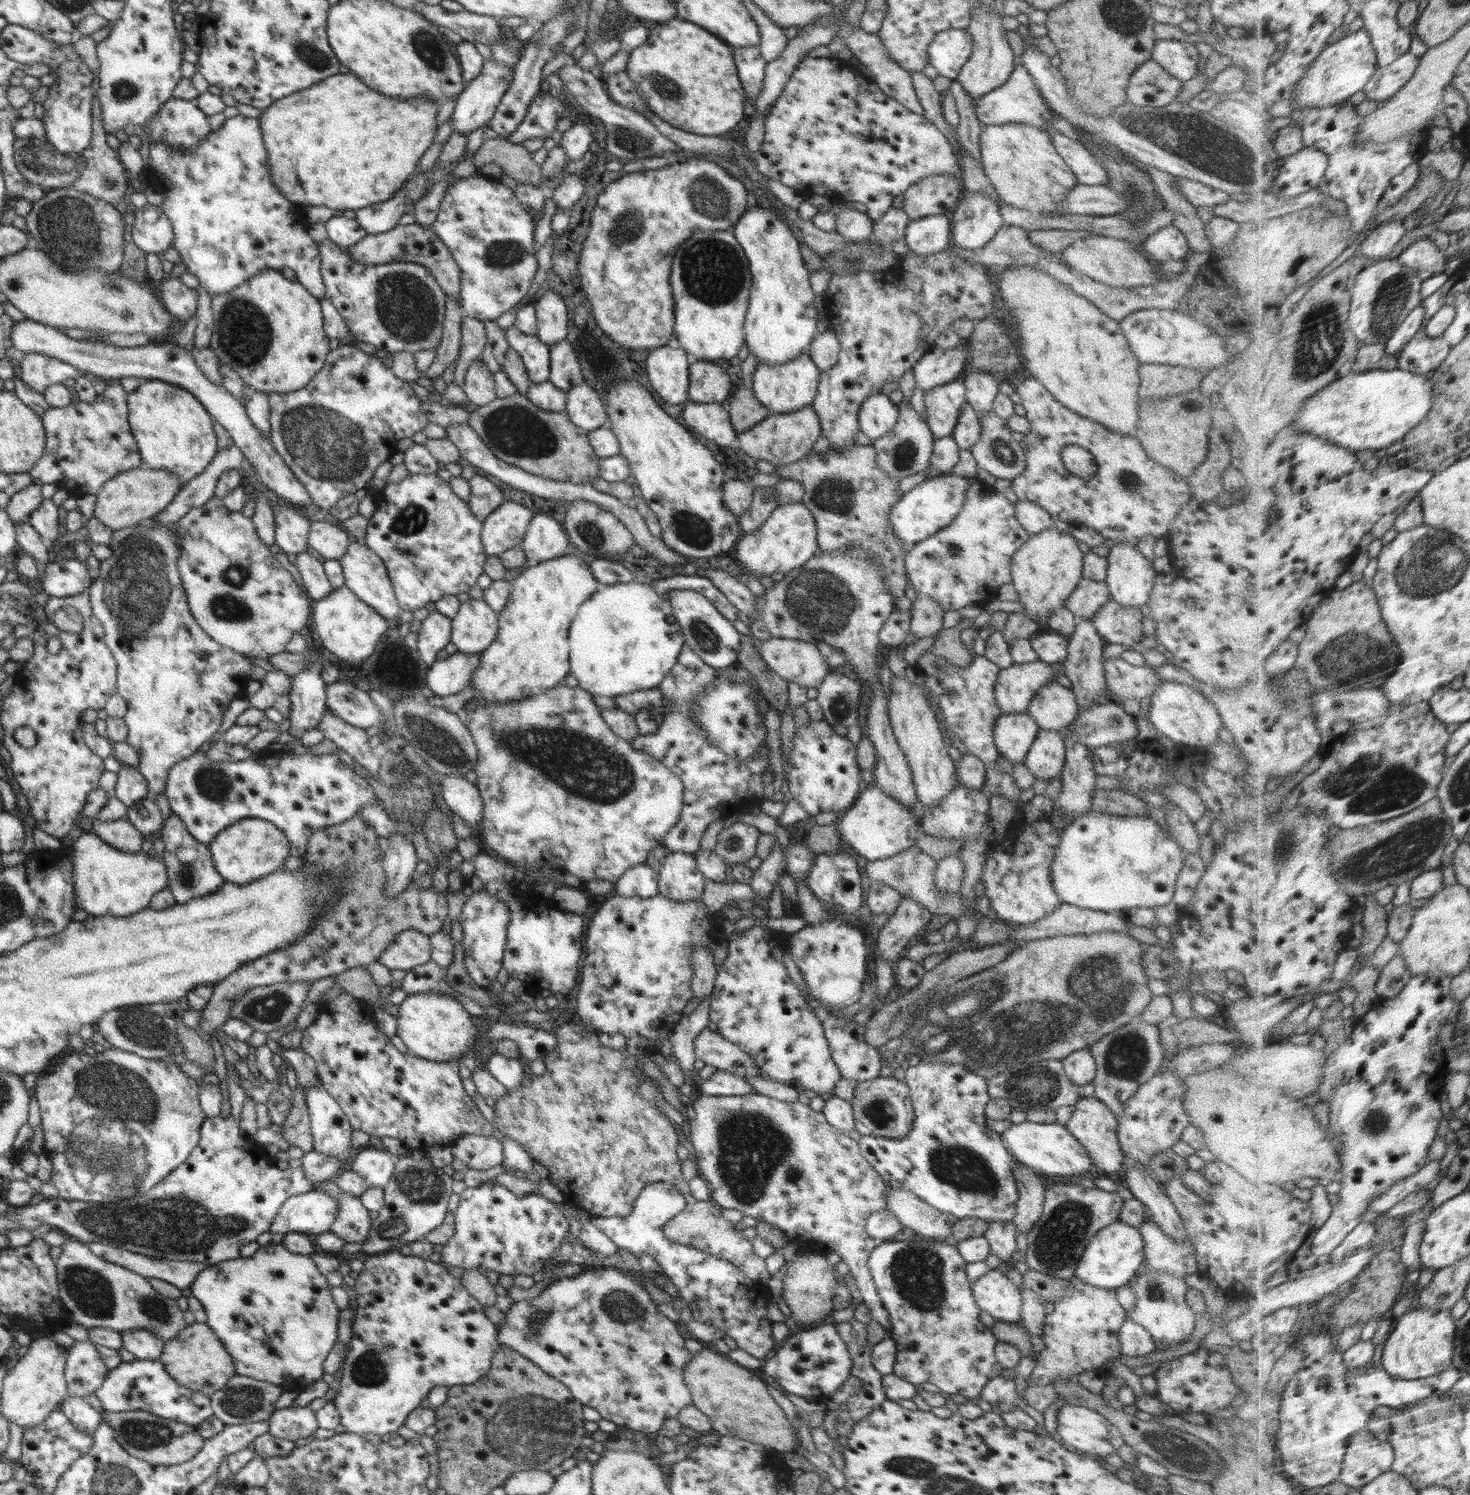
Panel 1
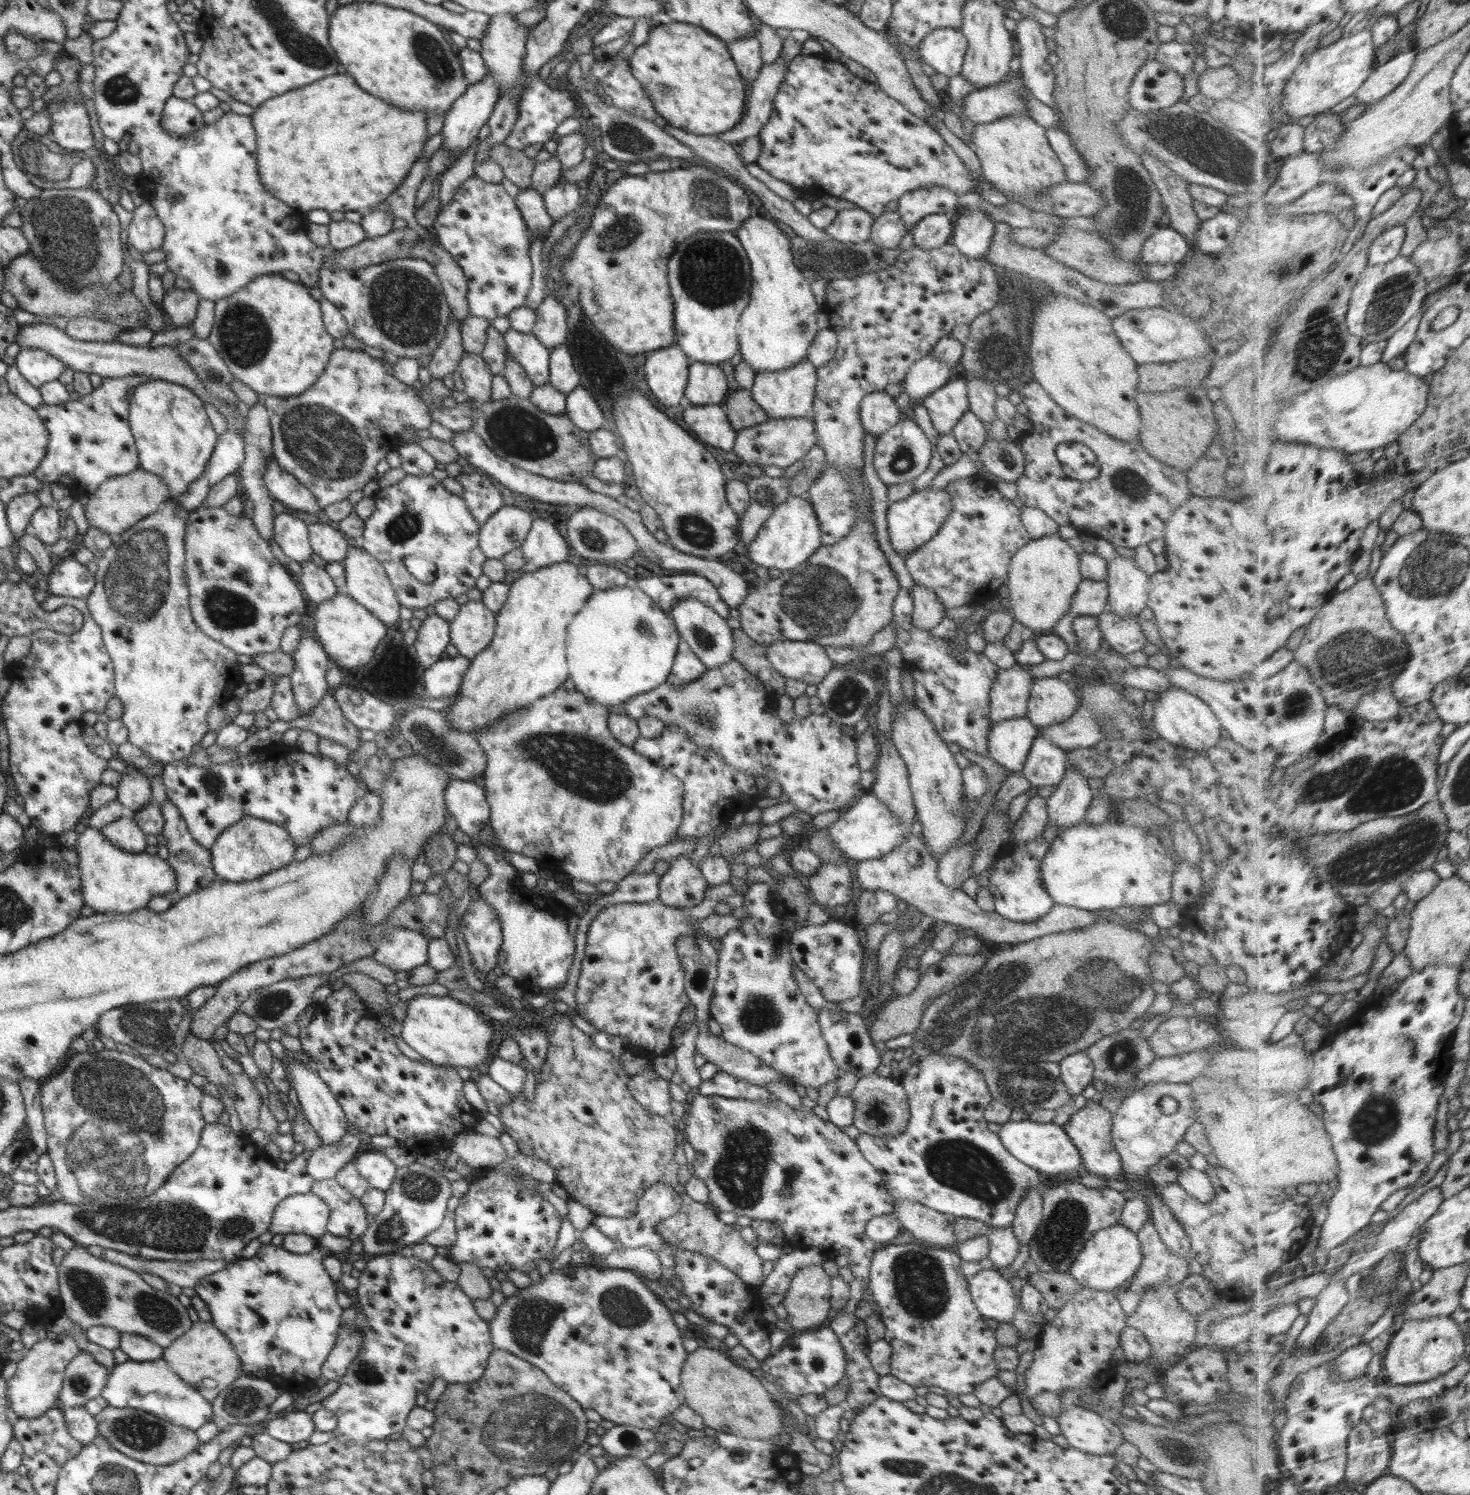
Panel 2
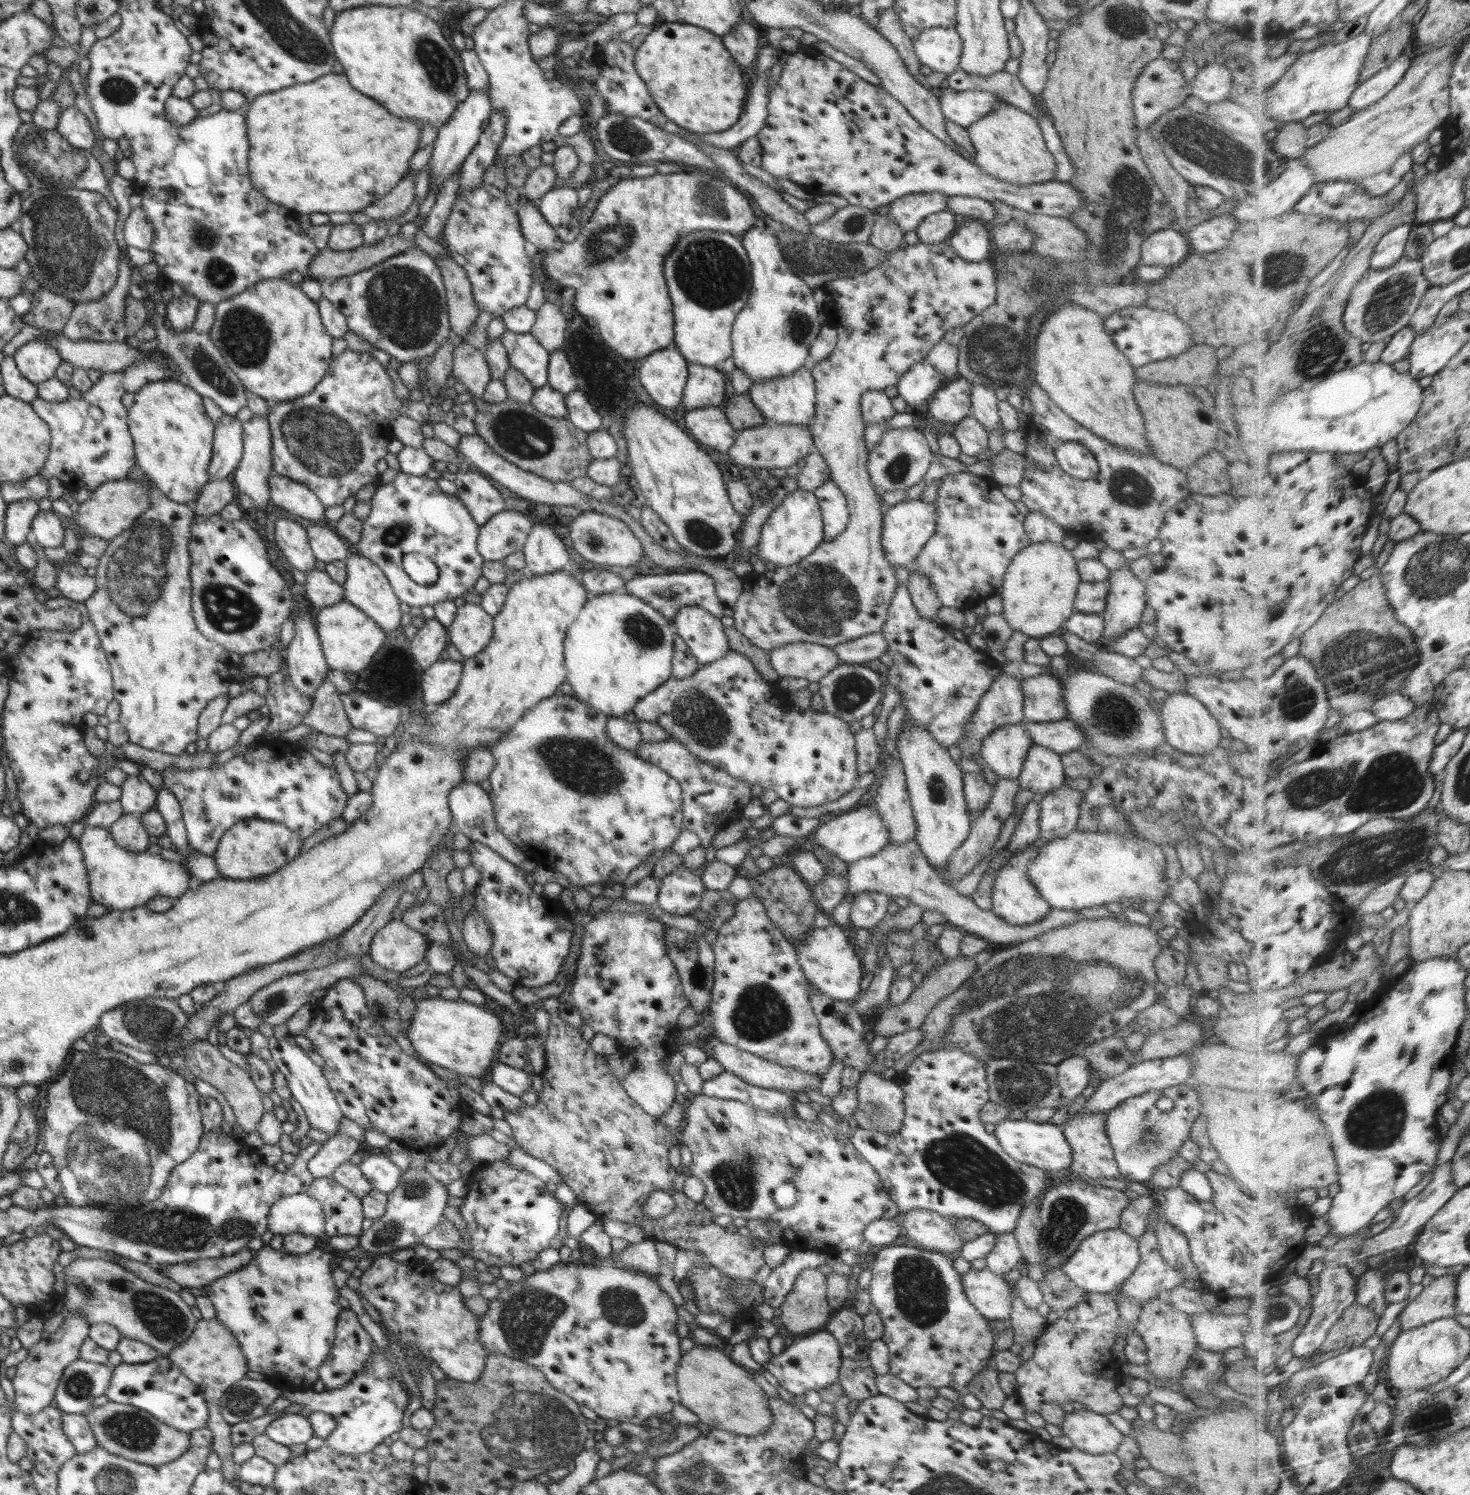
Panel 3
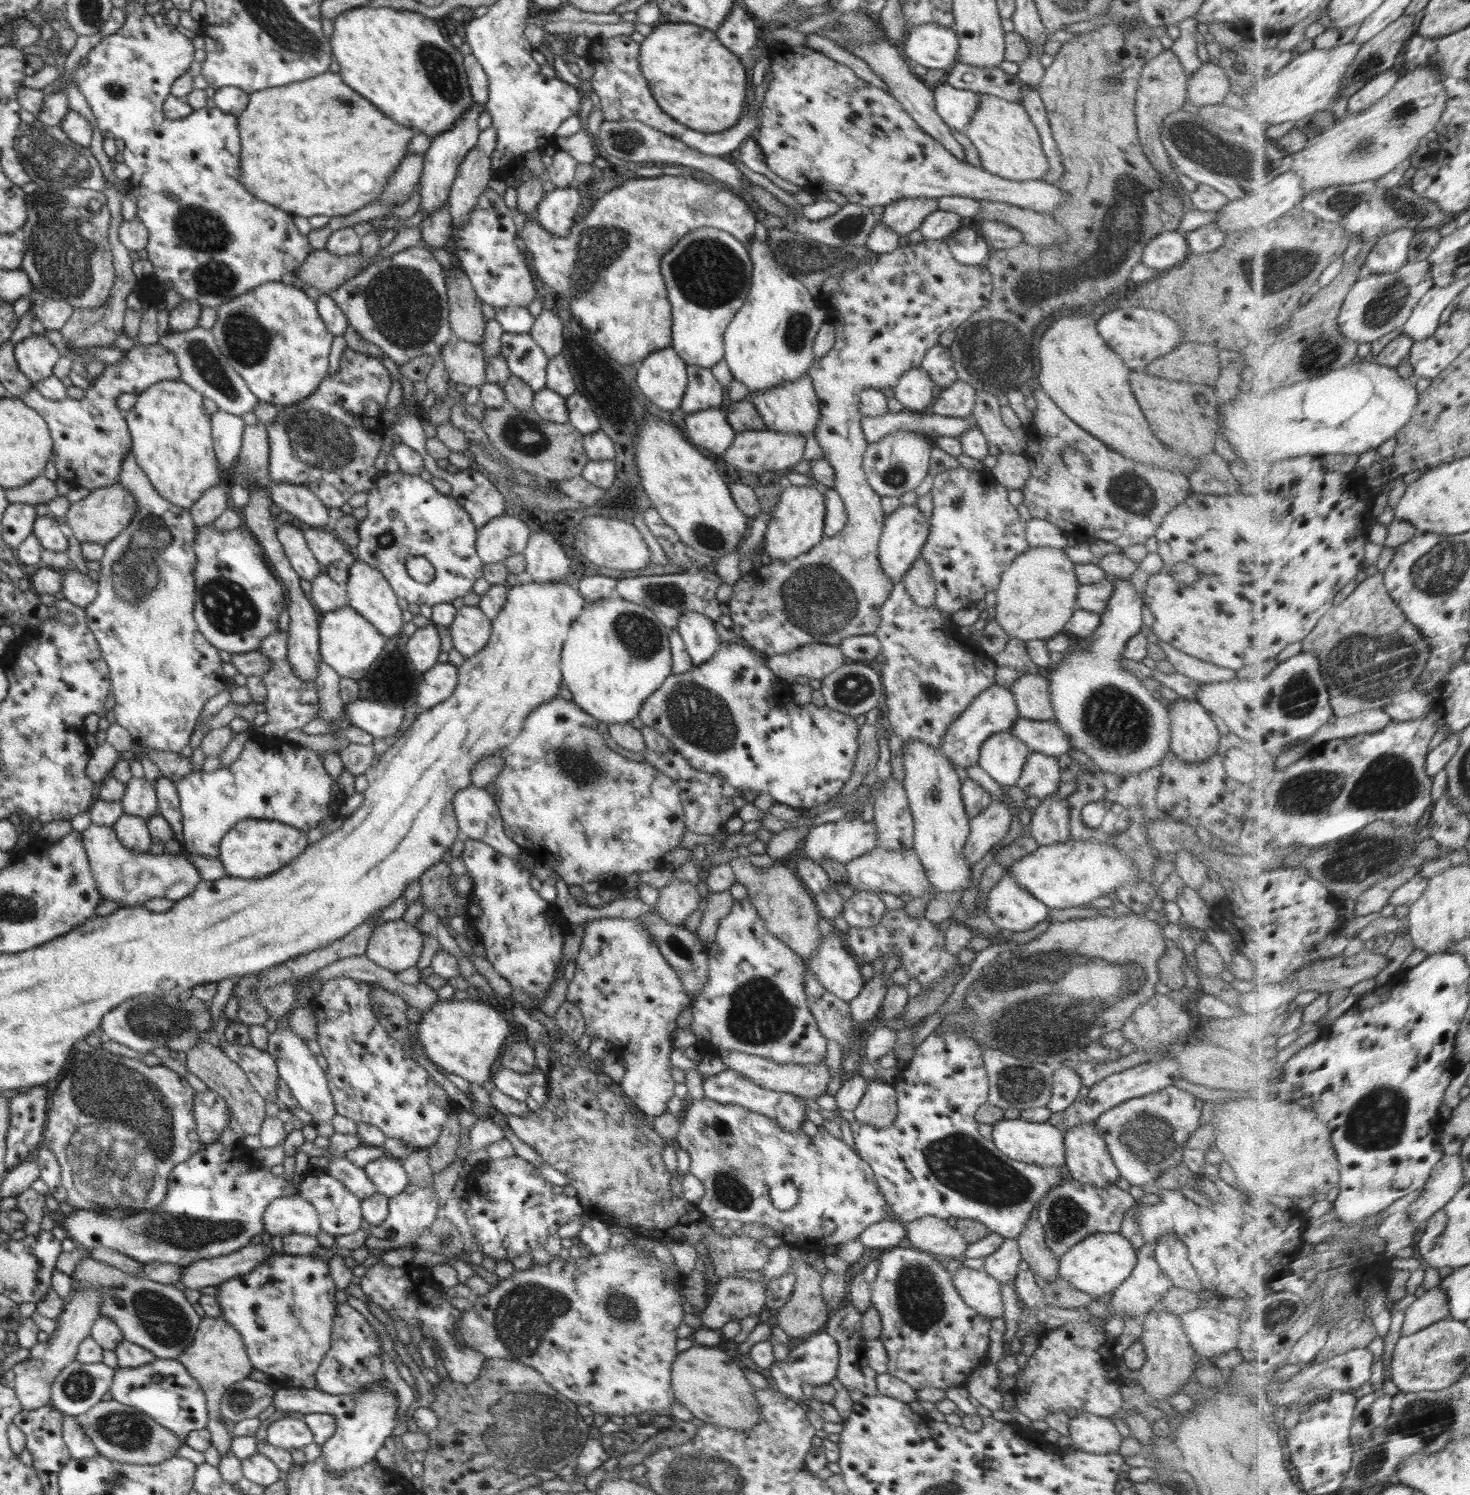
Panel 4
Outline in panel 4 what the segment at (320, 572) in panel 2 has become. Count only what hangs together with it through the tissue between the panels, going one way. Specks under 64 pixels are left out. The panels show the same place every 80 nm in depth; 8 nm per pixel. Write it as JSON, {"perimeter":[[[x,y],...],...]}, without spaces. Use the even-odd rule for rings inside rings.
{"perimeter":[[[318,574],[311,580],[312,602],[319,612],[325,613],[334,609],[350,606],[348,593],[341,584],[328,575]]]}

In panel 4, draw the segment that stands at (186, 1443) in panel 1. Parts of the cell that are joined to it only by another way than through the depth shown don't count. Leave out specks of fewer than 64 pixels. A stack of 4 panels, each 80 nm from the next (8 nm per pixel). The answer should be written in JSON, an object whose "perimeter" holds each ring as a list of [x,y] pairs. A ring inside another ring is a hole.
{"perimeter":[[[113,1399],[98,1402],[76,1418],[76,1424],[80,1424],[84,1436],[94,1444],[97,1452],[121,1463],[160,1464],[176,1456],[181,1446],[178,1436],[174,1436],[168,1428],[163,1428],[144,1412]]]}

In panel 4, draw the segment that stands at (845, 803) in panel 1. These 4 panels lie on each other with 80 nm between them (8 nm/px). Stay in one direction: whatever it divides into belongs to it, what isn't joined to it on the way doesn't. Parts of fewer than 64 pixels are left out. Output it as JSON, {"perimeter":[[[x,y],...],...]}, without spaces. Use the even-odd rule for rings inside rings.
{"perimeter":[[[722,641],[719,650],[710,660],[693,665],[688,672],[682,674],[672,674],[666,677],[666,680],[652,692],[647,700],[644,700],[639,710],[639,718],[649,727],[655,728],[660,734],[663,734],[674,747],[697,771],[710,773],[726,779],[734,788],[738,790],[752,790],[758,796],[760,794],[770,794],[775,802],[788,804],[794,809],[806,810],[819,805],[824,805],[844,788],[844,785],[852,774],[856,752],[858,752],[857,736],[859,726],[855,717],[848,716],[843,712],[838,712],[824,706],[816,706],[809,702],[808,704],[796,704],[790,696],[791,689],[789,682],[784,682],[778,678],[766,663],[766,657],[759,651],[748,647],[748,645],[734,644],[733,642]]]}

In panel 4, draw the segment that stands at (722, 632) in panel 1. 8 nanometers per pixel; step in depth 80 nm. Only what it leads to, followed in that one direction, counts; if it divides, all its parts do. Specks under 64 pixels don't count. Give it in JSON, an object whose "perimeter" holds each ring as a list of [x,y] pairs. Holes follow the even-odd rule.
{"perimeter":[[[684,611],[679,616],[676,631],[683,638],[694,665],[710,660],[720,648],[718,625],[704,613]]]}

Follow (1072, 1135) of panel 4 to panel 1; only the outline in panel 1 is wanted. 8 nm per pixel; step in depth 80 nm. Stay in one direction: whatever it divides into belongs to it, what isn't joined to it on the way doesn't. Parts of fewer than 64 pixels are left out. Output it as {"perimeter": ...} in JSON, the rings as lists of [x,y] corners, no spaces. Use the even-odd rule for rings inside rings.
{"perimeter":[[[1082,1096],[1075,1102],[1075,1110],[1072,1117],[1068,1119],[1065,1127],[1084,1145],[1086,1151],[1091,1156],[1094,1170],[1102,1175],[1117,1173],[1124,1167],[1125,1156],[1120,1148],[1117,1137],[1117,1118],[1112,1111],[1094,1096]]]}

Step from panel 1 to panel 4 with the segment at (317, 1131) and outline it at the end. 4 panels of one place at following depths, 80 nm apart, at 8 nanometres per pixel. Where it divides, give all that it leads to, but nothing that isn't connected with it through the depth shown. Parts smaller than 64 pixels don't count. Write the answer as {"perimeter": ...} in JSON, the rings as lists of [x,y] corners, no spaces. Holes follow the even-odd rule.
{"perimeter":[[[276,1026],[275,1032],[270,1034],[268,1038],[267,1053],[276,1060],[279,1078],[289,1086],[290,1092],[300,1108],[312,1114],[313,1122],[316,1125],[331,1123],[336,1112],[334,1099],[328,1086],[328,1079],[304,1040],[292,1033],[290,1028],[281,1030]]]}

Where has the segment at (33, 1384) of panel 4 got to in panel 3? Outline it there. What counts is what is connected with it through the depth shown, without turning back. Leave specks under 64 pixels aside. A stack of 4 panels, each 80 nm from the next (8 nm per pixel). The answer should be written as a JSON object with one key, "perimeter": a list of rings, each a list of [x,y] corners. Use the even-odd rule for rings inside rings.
{"perimeter":[[[64,1312],[62,1326],[47,1339],[41,1339],[32,1348],[27,1349],[27,1356],[16,1365],[16,1376],[12,1379],[15,1392],[14,1407],[24,1415],[34,1415],[54,1404],[54,1394],[64,1370],[80,1356],[81,1344],[89,1336],[89,1322],[79,1312]]]}

